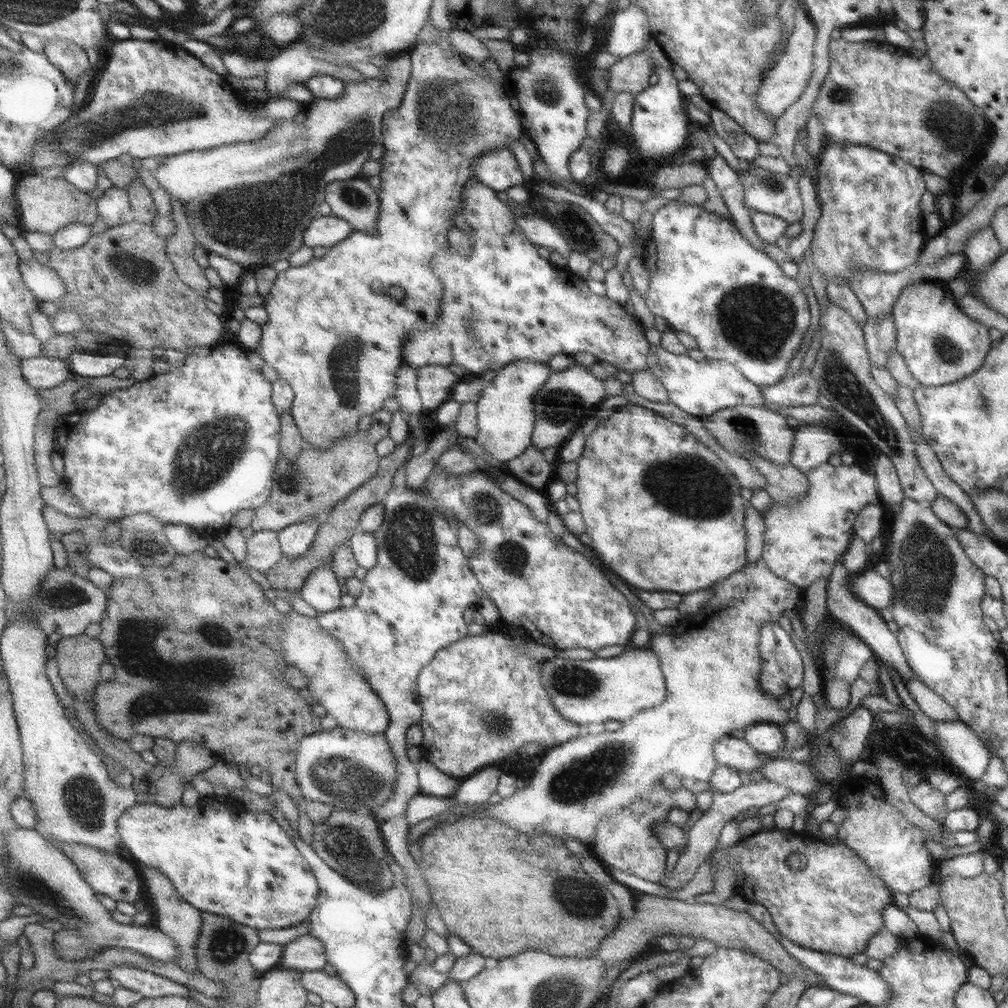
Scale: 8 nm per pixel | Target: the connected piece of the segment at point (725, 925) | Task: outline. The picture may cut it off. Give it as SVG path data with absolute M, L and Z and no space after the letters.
M637 894L635 899L635 911L631 918L621 918L619 926L614 932L602 941L600 948L592 957L603 960L610 968L617 966L619 962L627 961L633 954L643 955L653 947L653 943L662 935L694 936L696 939L706 939L714 942L718 947L735 948L752 953L762 960L769 962L780 973L788 977L797 976L807 980L812 985L826 985L825 980L814 971L806 968L798 962L773 934L770 934L752 915L746 911L734 911L724 904L706 904L698 902L686 902L680 899L672 899L648 894Z

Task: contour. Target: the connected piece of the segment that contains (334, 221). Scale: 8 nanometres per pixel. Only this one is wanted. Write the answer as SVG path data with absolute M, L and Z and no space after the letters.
M338 216L318 217L306 231L305 242L308 246L333 247L349 238L357 229L349 220Z

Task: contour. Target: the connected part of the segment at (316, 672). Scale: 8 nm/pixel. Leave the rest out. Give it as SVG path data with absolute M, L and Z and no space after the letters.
M292 609L287 613L288 621L284 623L282 646L284 654L291 662L291 667L302 668L310 680L306 693L314 701L322 704L328 714L335 716L340 727L369 733L386 733L393 718L385 700L378 694L368 679L353 665L352 657L346 653L346 647L340 639L330 635L318 618L308 618Z

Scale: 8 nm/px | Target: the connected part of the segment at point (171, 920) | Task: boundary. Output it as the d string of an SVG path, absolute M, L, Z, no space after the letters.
M146 865L142 873L146 880L146 885L152 894L152 901L155 903L159 913L159 928L173 936L174 940L177 940L179 964L188 972L201 974L198 945L205 923L203 910L197 909L182 897L180 890L173 885L170 877L166 876L166 872Z

